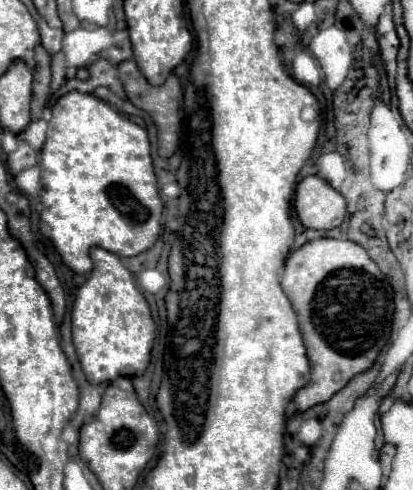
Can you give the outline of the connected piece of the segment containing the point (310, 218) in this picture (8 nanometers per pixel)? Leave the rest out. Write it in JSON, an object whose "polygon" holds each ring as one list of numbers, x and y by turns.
{"polygon":[[306,176,294,198,296,214,304,228,330,230,342,224,346,216,346,200,320,176]]}

